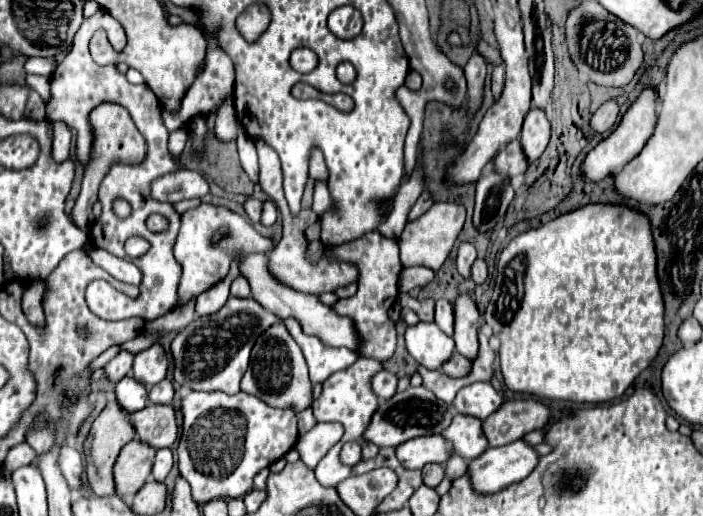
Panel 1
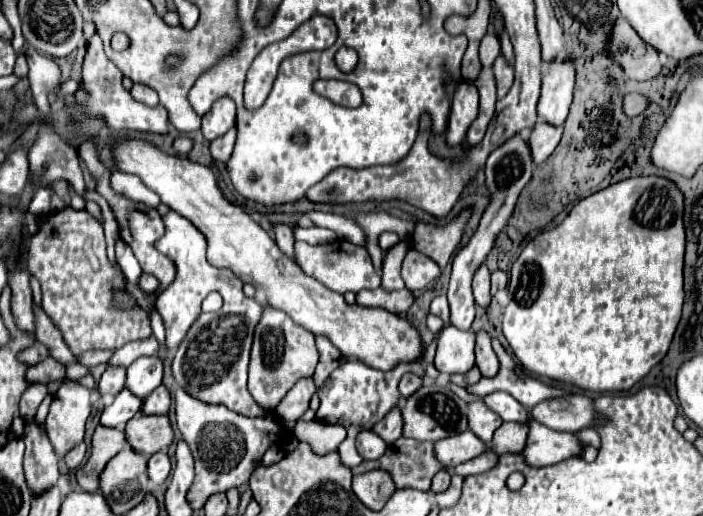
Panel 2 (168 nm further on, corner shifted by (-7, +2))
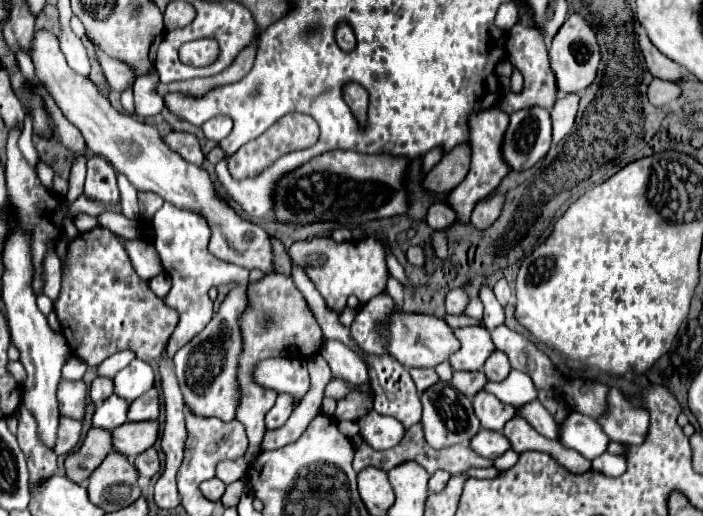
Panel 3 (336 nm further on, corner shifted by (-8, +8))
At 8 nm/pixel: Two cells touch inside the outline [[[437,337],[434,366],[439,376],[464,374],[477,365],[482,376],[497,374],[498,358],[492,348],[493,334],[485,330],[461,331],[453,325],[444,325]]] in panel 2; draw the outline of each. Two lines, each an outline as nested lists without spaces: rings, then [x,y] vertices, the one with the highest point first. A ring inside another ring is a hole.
[[[444,325],[436,337],[437,352],[434,357],[434,366],[439,376],[464,374],[476,365],[474,331],[461,331],[453,325]]]
[[[485,330],[475,332],[476,365],[485,377],[494,376],[498,371],[498,358],[492,348],[492,337],[493,334]]]

